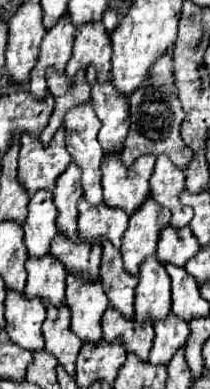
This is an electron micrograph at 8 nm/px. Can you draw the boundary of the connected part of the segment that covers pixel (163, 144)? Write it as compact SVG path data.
M163 54L155 60L153 68L149 70L149 76L145 78L145 82L129 96L129 112L131 112L131 128L129 134L123 142L123 152L121 152L121 160L125 162L125 166L133 164L139 156L145 154L167 154L173 164L177 164L181 170L191 162L193 152L191 148L181 140L179 134L179 126L183 122L183 108L181 102L177 98L177 88L175 88L175 76L173 76L173 56L171 54Z

